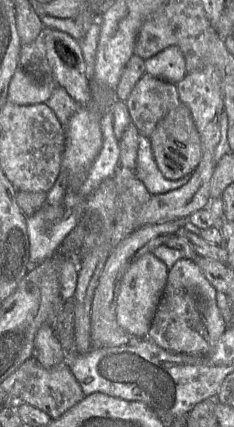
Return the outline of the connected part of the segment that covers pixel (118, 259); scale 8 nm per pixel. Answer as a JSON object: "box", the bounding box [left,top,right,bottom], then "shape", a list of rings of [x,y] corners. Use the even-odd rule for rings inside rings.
{"box":[91,220,185,348],"shape":[[[171,220],[163,223],[138,227],[134,232],[119,242],[109,254],[99,278],[91,311],[91,339],[93,348],[117,347],[126,345],[130,335],[118,324],[116,319],[117,298],[121,280],[129,266],[142,255],[152,252],[168,237],[176,234],[185,220]]]}

